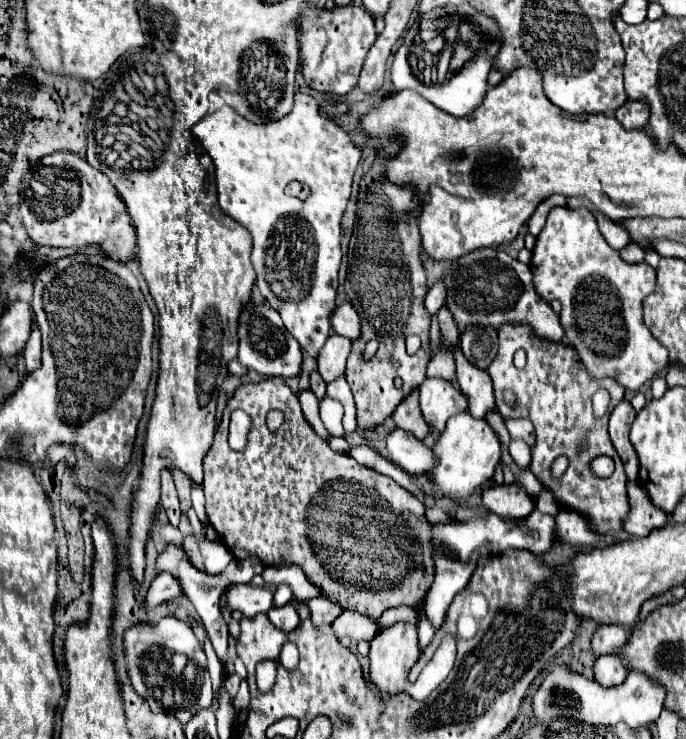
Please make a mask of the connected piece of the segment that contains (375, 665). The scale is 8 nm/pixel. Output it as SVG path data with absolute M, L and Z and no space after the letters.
M397 622L393 626L381 628L377 636L371 640L371 682L377 686L381 694L393 696L407 688L407 672L419 658L419 638L417 638L417 626L407 622Z

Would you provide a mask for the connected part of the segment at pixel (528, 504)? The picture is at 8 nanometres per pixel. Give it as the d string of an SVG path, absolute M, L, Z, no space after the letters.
M519 482L491 486L483 492L483 504L505 520L525 518L535 510L535 496L529 494Z

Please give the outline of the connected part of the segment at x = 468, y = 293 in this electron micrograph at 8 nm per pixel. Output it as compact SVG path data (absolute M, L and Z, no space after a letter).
M479 248L471 254L465 254L453 262L451 270L443 278L447 284L445 304L453 312L459 332L463 332L465 326L477 324L499 328L505 322L527 322L539 336L545 336L553 342L563 340L565 336L563 326L559 324L559 314L553 312L549 302L539 300L539 294L533 286L531 266L511 258L503 250Z

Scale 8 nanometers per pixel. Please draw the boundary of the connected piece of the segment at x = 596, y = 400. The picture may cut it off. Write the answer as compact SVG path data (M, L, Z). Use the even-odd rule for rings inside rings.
M605 389L598 390L593 398L593 410L595 411L595 416L600 418L602 416L602 412L606 412L610 402L609 393Z

